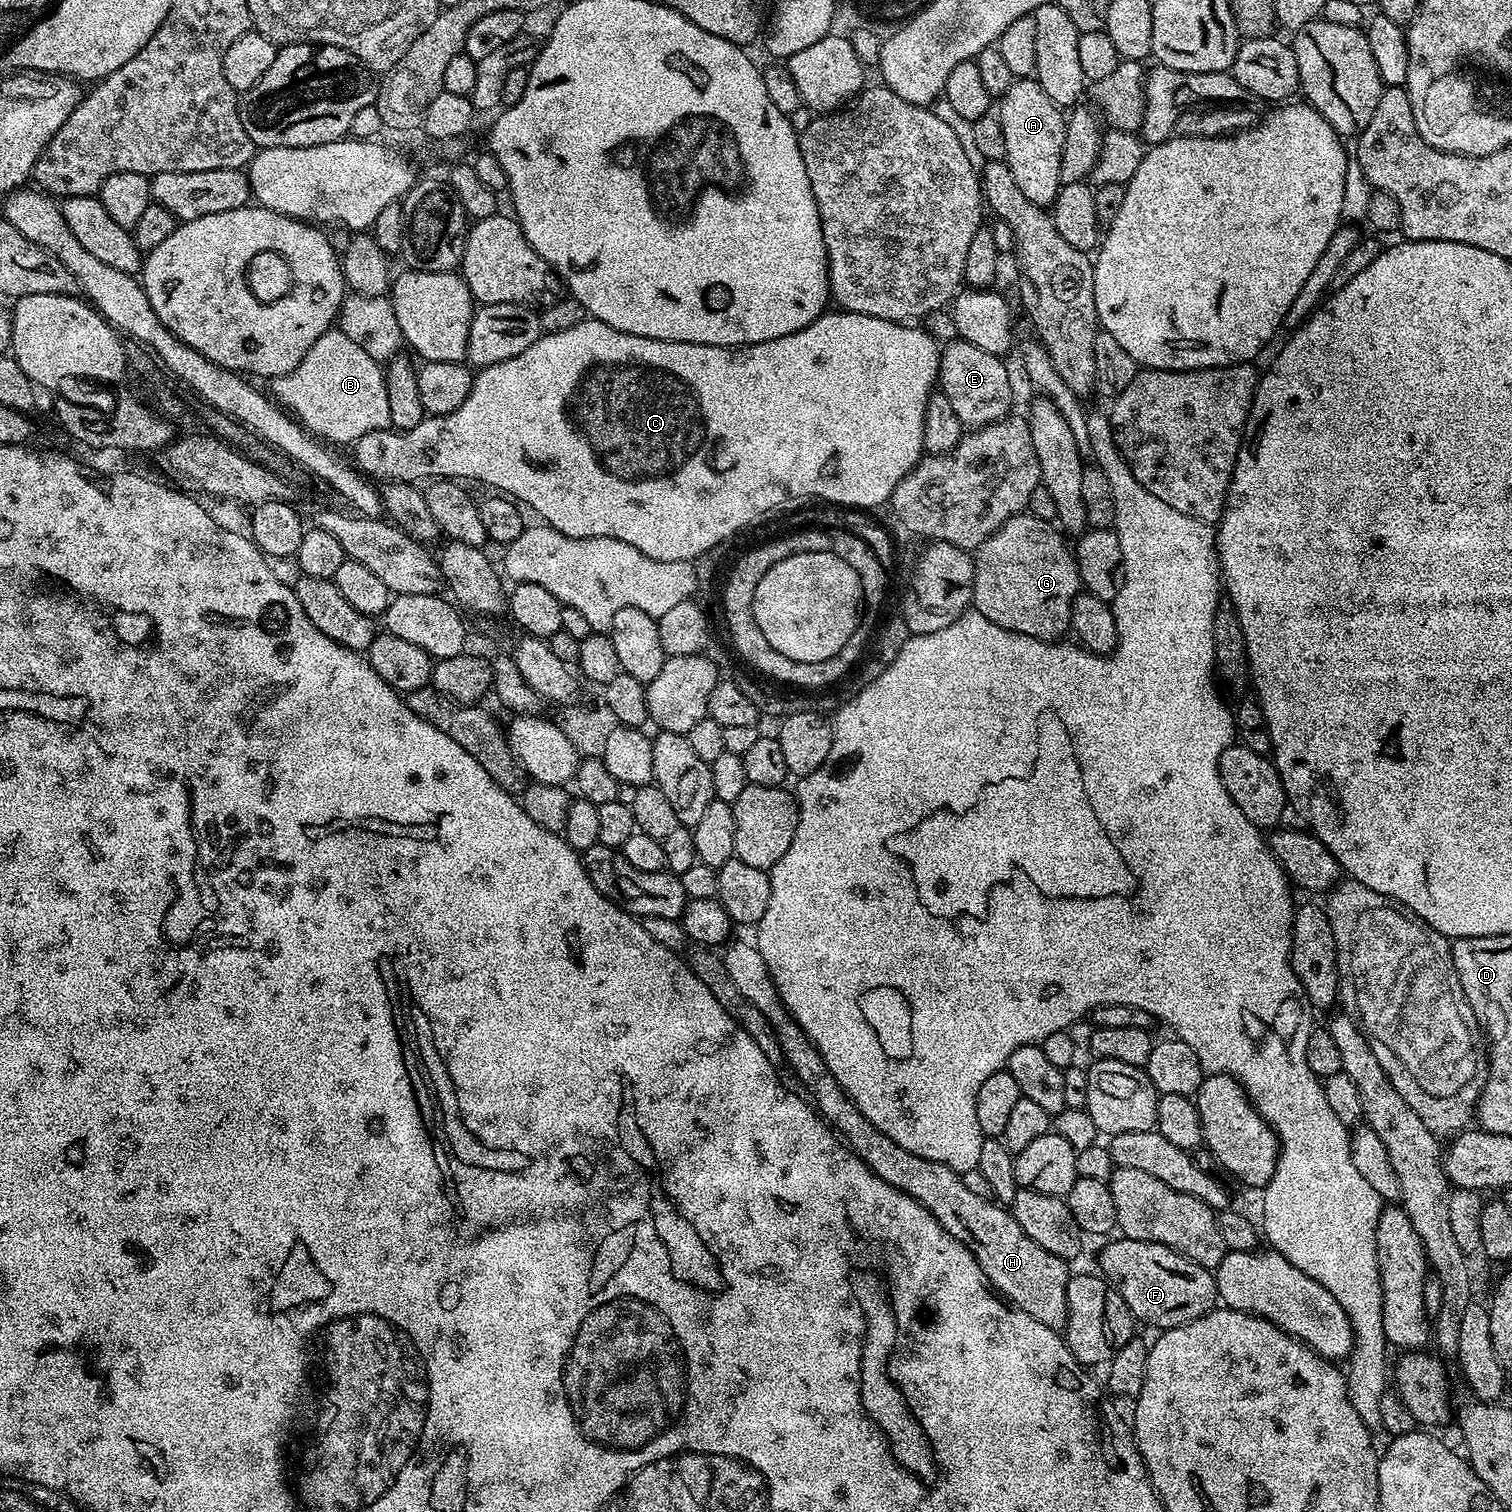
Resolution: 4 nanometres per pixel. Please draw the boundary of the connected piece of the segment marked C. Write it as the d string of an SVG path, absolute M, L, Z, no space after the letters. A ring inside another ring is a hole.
M843 310L832 311L825 311L824 315L810 322L810 326L794 334L757 344L742 344L738 348L642 338L638 334L614 330L614 326L606 326L606 322L601 320L585 318L578 322L578 326L570 326L570 330L543 333L534 346L526 346L522 354L506 358L506 362L479 369L473 375L466 402L462 402L458 410L445 416L425 415L418 426L403 434L389 431L383 437L385 440L380 452L384 455L385 466L392 468L397 481L421 482L429 478L455 478L460 482L481 480L492 487L489 489L507 494L521 505L529 504L543 523L564 536L613 536L626 542L630 548L637 548L642 554L662 562L693 561L712 547L723 545L735 532L754 523L763 512L772 512L779 504L796 500L799 496L816 496L812 498L837 506L873 510L879 504L887 505L891 501L894 486L898 486L904 475L925 455L922 434L926 402L940 375L942 348L939 343L936 345L930 333L916 328L920 326Z

